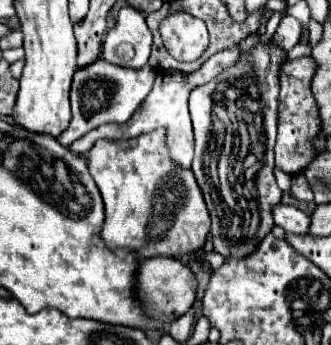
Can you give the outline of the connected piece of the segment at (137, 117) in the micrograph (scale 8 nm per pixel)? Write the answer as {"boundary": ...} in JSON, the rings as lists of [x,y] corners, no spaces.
{"boundary":[[[230,46],[230,50],[220,50],[218,54],[210,56],[196,72],[188,74],[186,78],[184,78],[184,74],[180,70],[160,70],[152,92],[146,96],[146,102],[142,102],[142,106],[138,108],[138,114],[134,114],[134,118],[130,118],[130,122],[126,122],[126,126],[98,126],[98,130],[90,130],[90,134],[86,134],[80,140],[76,140],[70,148],[74,152],[78,152],[78,154],[84,154],[94,146],[94,142],[98,138],[110,138],[110,140],[136,138],[136,136],[140,136],[144,132],[150,132],[150,130],[160,128],[160,126],[166,126],[166,130],[168,130],[168,150],[170,150],[172,158],[178,164],[190,168],[192,154],[194,154],[194,134],[192,134],[192,122],[190,122],[190,114],[188,114],[188,96],[196,86],[210,82],[222,70],[230,68],[236,62],[238,54],[240,54],[240,46]]]}

